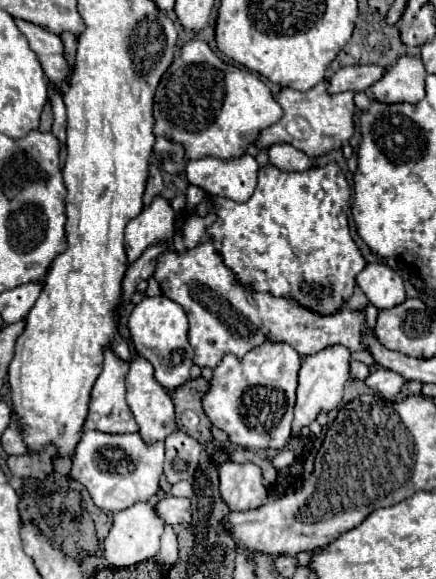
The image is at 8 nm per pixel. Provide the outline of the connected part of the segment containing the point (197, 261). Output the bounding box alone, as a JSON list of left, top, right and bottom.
[154,241,378,367]

